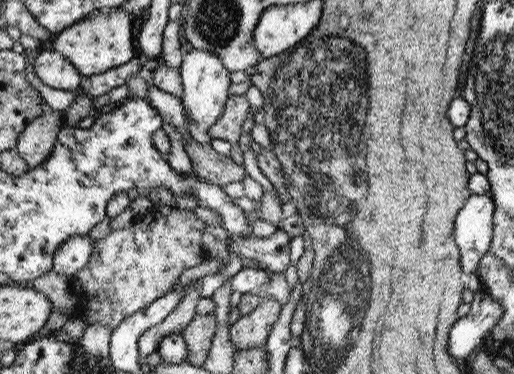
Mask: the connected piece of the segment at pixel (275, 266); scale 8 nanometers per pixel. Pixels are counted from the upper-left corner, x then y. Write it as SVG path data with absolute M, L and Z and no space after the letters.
M278 229L268 238L229 237L227 248L232 256L240 255L264 265L270 272L282 272L290 266L290 236Z

